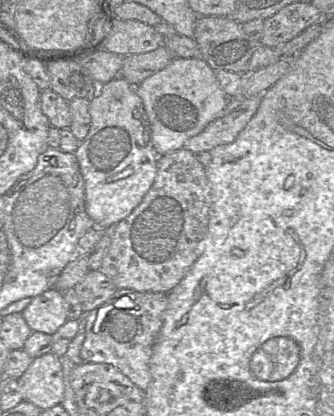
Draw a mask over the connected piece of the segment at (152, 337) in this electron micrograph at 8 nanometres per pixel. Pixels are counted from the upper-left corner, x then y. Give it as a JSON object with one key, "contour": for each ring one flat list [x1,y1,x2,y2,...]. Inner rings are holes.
{"contour":[[117,289,102,305,82,313,86,319,82,361,111,364,144,391,151,381,149,362,167,304,167,293]]}

